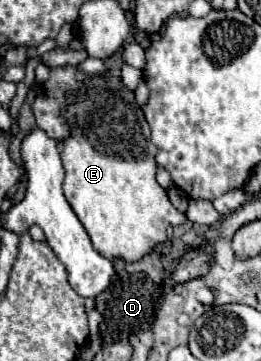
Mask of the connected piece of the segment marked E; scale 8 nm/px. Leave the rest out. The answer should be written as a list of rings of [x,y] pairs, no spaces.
[[[113,73],[87,75],[77,91],[65,95],[65,109],[61,117],[69,125],[69,135],[61,141],[61,159],[65,167],[63,191],[75,215],[89,233],[93,247],[101,255],[107,259],[119,257],[123,261],[137,261],[165,241],[167,227],[179,226],[187,221],[187,215],[171,205],[167,191],[155,181],[157,149],[151,143],[149,125],[143,111],[137,105],[133,91],[123,85],[121,77]]]

